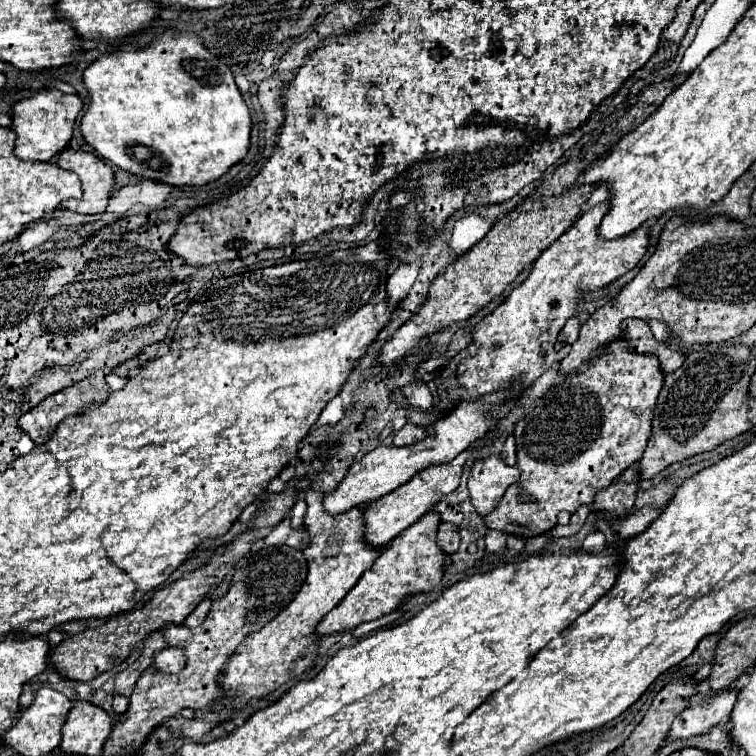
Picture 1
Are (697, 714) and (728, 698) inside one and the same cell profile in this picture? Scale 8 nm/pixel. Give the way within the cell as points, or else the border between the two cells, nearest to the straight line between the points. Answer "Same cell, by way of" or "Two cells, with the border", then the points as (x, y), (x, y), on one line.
Same cell, by way of (712, 707)

